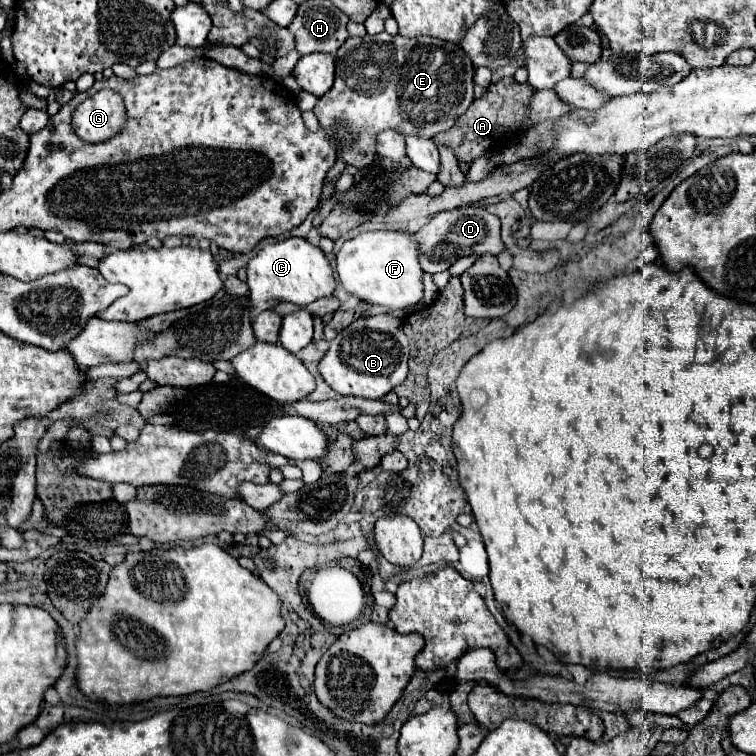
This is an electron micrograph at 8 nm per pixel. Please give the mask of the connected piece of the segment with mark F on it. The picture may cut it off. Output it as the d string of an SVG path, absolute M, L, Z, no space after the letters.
M372 231L356 235L336 253L336 271L340 285L368 305L382 305L394 311L412 307L422 299L422 269L418 263L416 241L406 233Z

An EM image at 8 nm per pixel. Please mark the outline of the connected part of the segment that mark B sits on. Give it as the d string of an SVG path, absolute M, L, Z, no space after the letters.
M374 315L354 319L346 329L330 341L328 351L318 363L322 379L340 395L382 399L388 391L400 385L408 373L408 337L402 331L400 317Z

